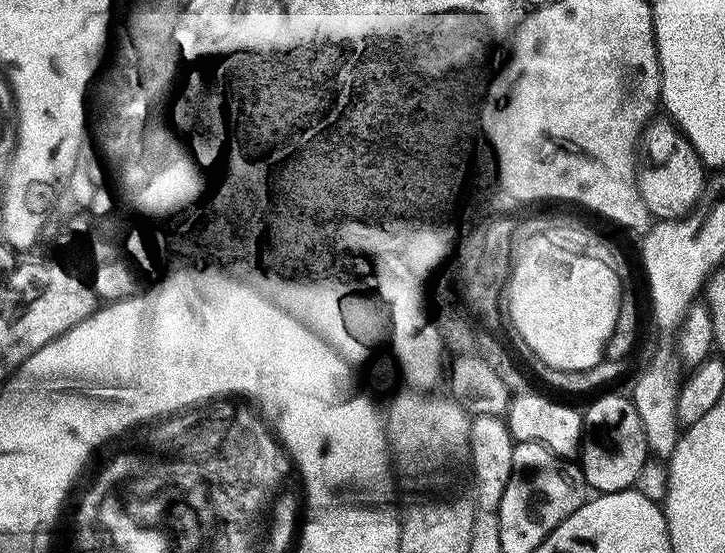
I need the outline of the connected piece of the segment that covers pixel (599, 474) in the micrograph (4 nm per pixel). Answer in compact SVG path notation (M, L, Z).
M627 395L599 396L582 412L584 437L580 440L578 463L584 472L585 485L593 493L626 492L643 474L644 463L650 460L646 434L642 430L642 418L638 418L638 410Z

